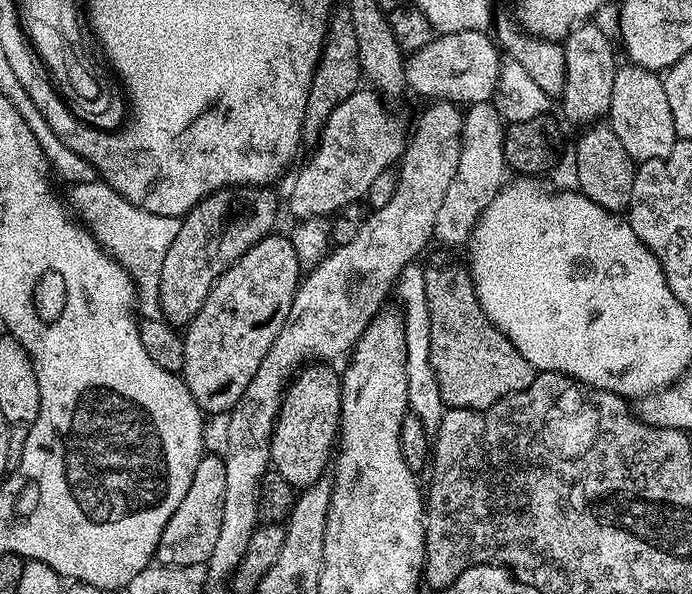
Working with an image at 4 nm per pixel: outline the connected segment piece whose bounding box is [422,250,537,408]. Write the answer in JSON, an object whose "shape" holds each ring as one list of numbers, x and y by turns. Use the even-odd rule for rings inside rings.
{"shape":[[429,251,428,261,422,264,430,310,430,366,434,366,445,406,489,408,502,397,529,388,537,371,518,354,514,342,486,318,478,302,469,265,455,260,448,253,451,251,442,251,446,252]]}

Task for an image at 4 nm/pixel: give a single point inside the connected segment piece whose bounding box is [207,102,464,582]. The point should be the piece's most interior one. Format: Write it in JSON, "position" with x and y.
{"position":[333,304]}

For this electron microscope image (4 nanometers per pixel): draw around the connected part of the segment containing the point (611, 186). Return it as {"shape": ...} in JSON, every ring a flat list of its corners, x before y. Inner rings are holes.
{"shape":[[597,122,587,125,584,132,576,140,576,188,590,202,602,206,602,210,610,210,617,214,627,213,632,205,634,194,634,178,636,177,637,161,626,154,626,146,618,142,618,134,614,134,612,125,607,122]]}

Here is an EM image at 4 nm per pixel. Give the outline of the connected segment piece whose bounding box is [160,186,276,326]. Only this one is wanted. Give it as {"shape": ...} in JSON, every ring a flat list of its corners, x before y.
{"shape":[[237,186,223,188,200,200,192,211,180,221,178,238,170,242,170,250,166,250,166,259,162,262,162,278,160,290,160,308,163,319,173,326,187,326,202,310,210,290,216,279,224,273,246,250,250,250,262,237,269,235,276,224,276,196,268,186]]}

